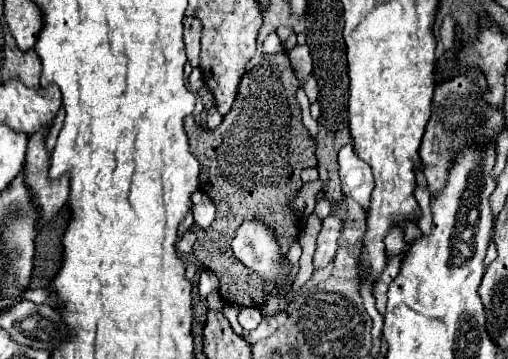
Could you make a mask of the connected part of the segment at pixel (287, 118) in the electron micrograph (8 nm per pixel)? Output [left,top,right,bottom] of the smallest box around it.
[184,50,316,306]

